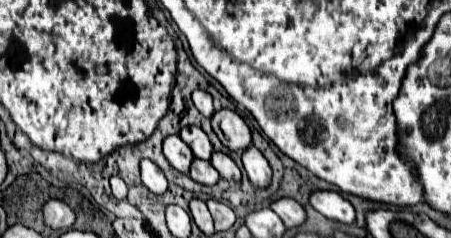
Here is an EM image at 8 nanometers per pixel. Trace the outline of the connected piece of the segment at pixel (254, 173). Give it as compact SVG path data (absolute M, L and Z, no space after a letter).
M249 146L243 152L243 166L253 186L267 188L271 184L271 166L267 158L255 146Z

